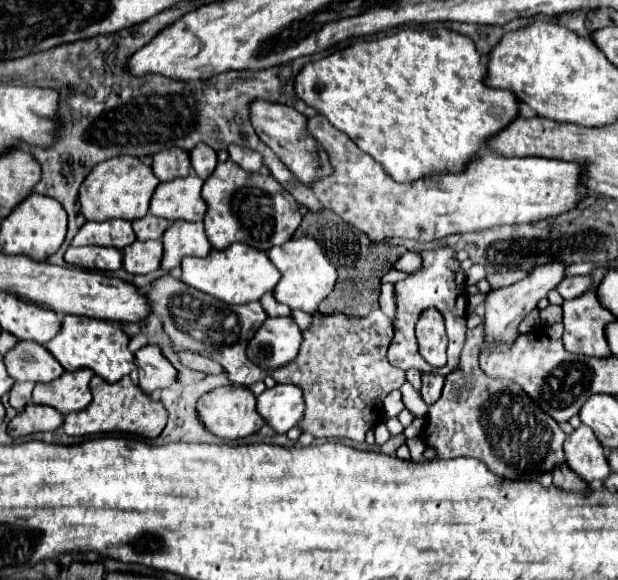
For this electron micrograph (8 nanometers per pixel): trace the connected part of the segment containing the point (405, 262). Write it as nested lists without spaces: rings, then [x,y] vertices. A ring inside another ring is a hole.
[[[407,251],[407,253],[405,253],[405,259],[397,261],[393,269],[405,271],[405,273],[415,273],[415,271],[421,269],[421,257],[419,257],[417,253],[413,253],[413,251]]]

